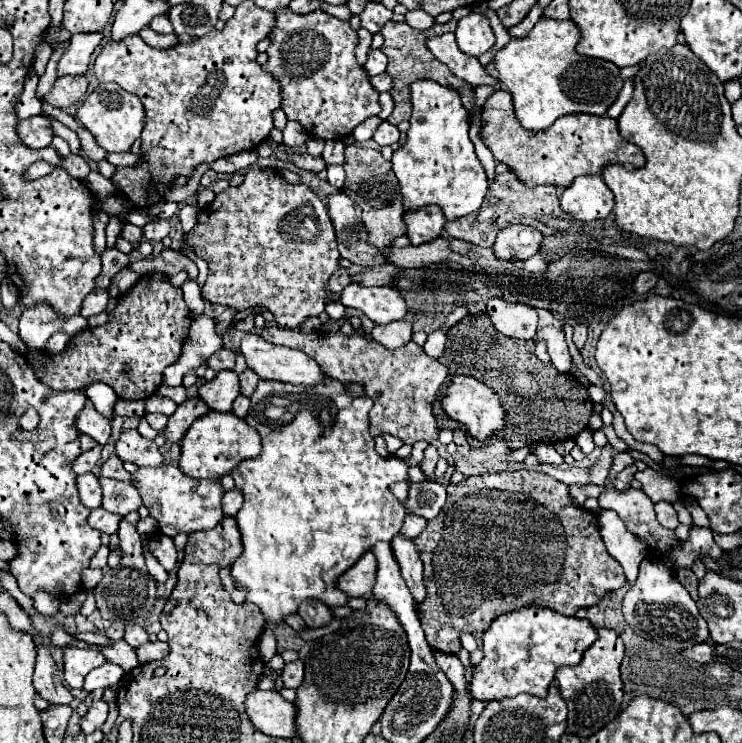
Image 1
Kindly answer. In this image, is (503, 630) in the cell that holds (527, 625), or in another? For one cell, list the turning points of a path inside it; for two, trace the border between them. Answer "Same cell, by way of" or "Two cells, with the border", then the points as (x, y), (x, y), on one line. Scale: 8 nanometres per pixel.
Same cell, by way of (515, 624)

